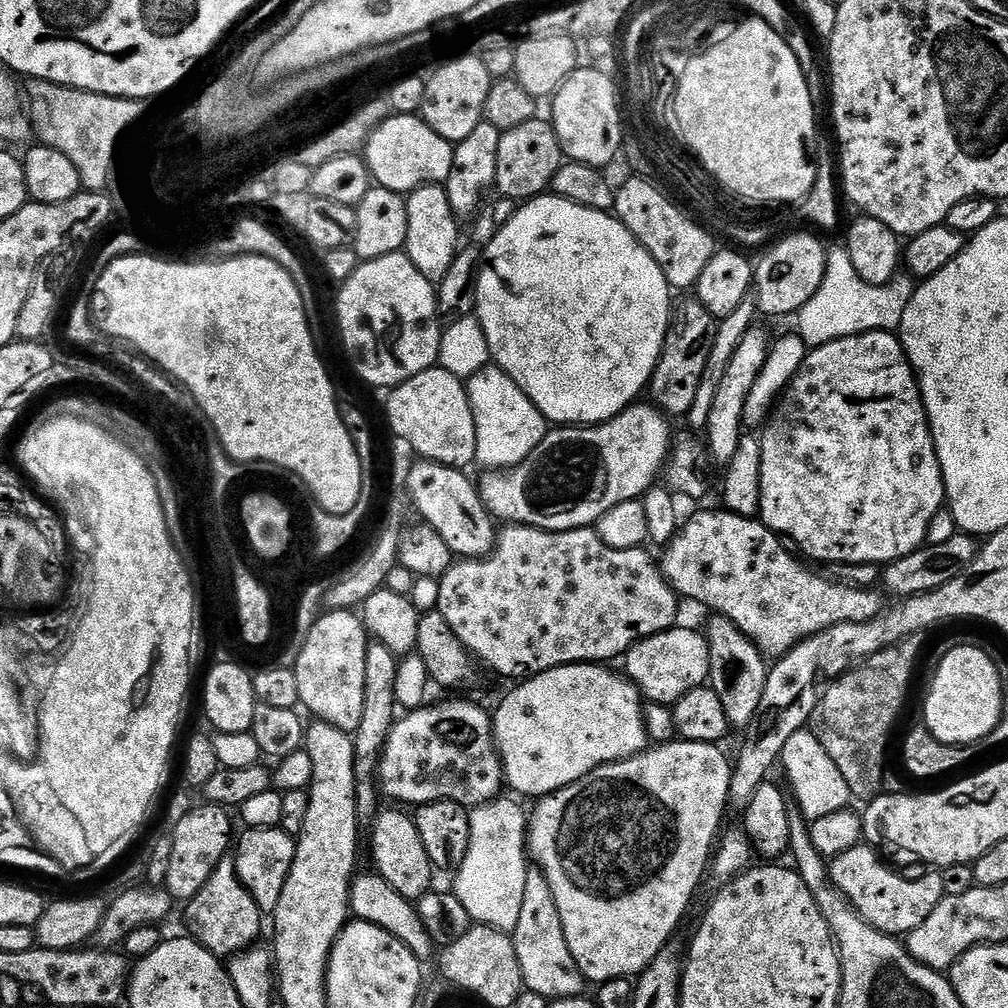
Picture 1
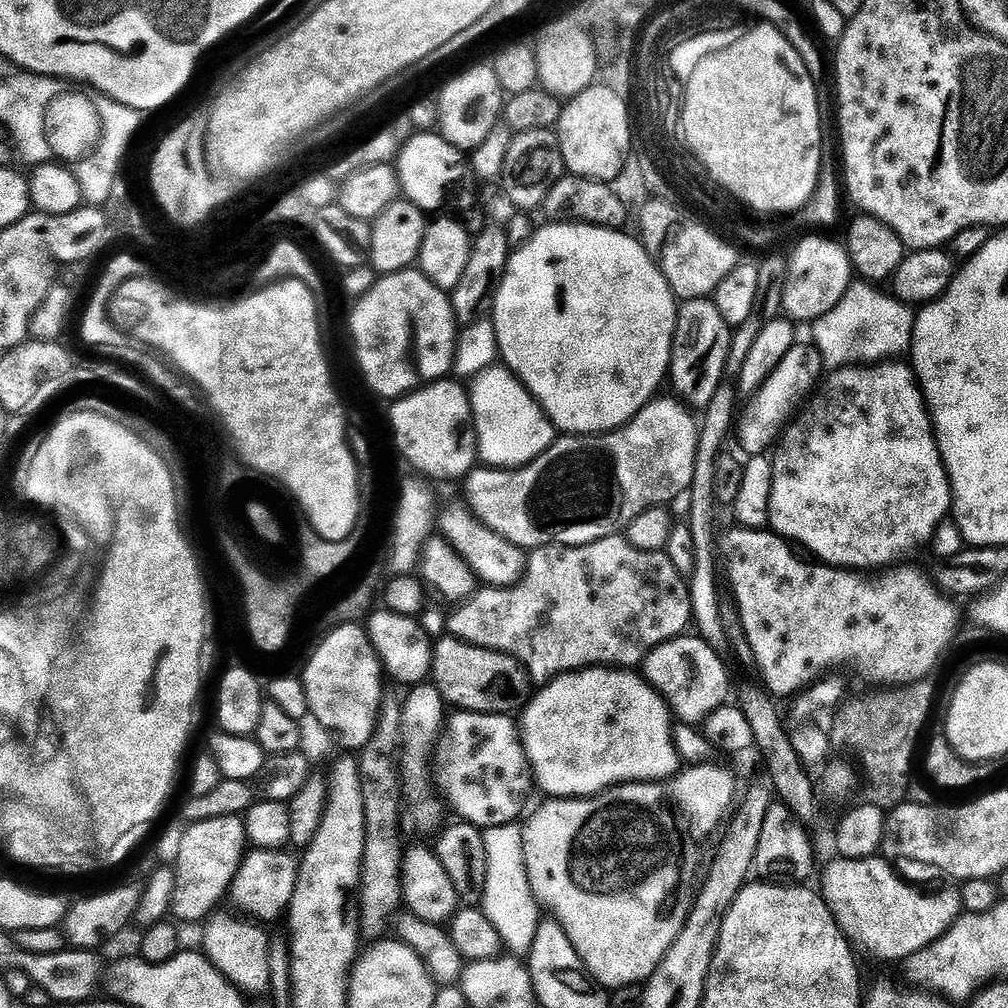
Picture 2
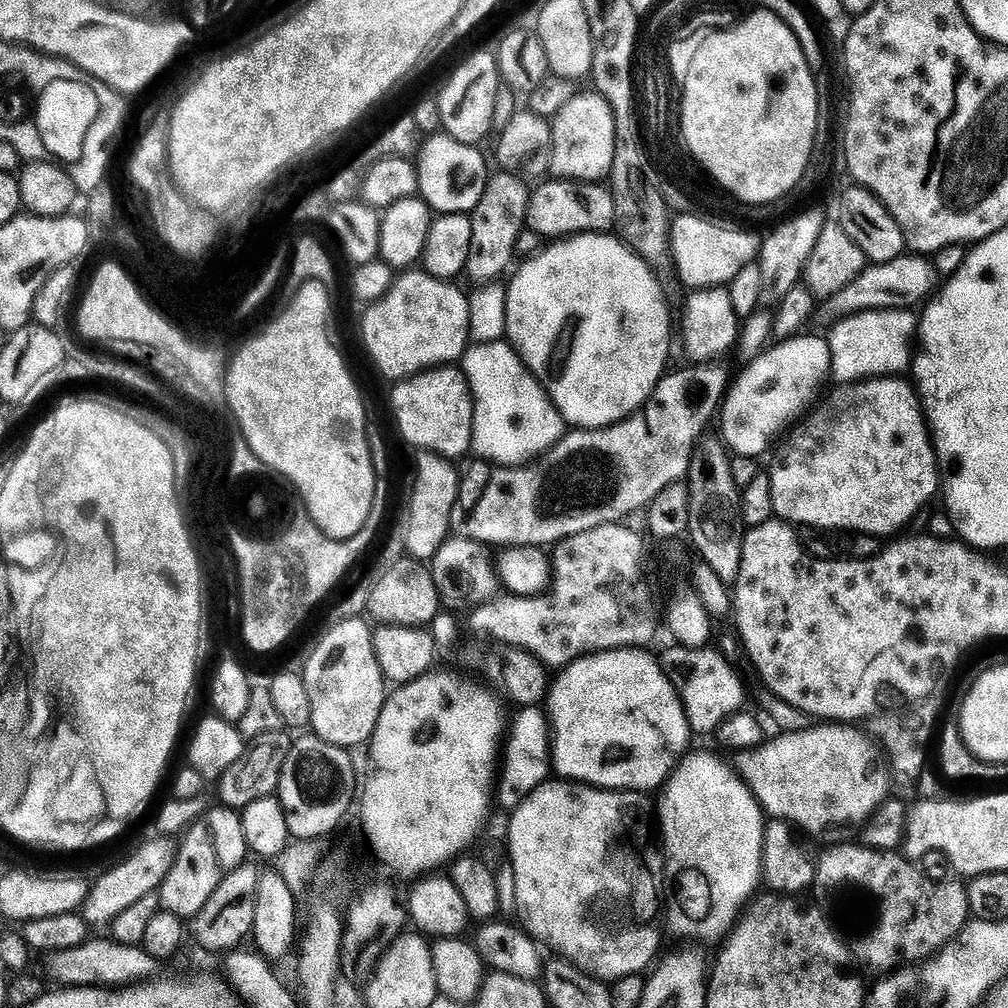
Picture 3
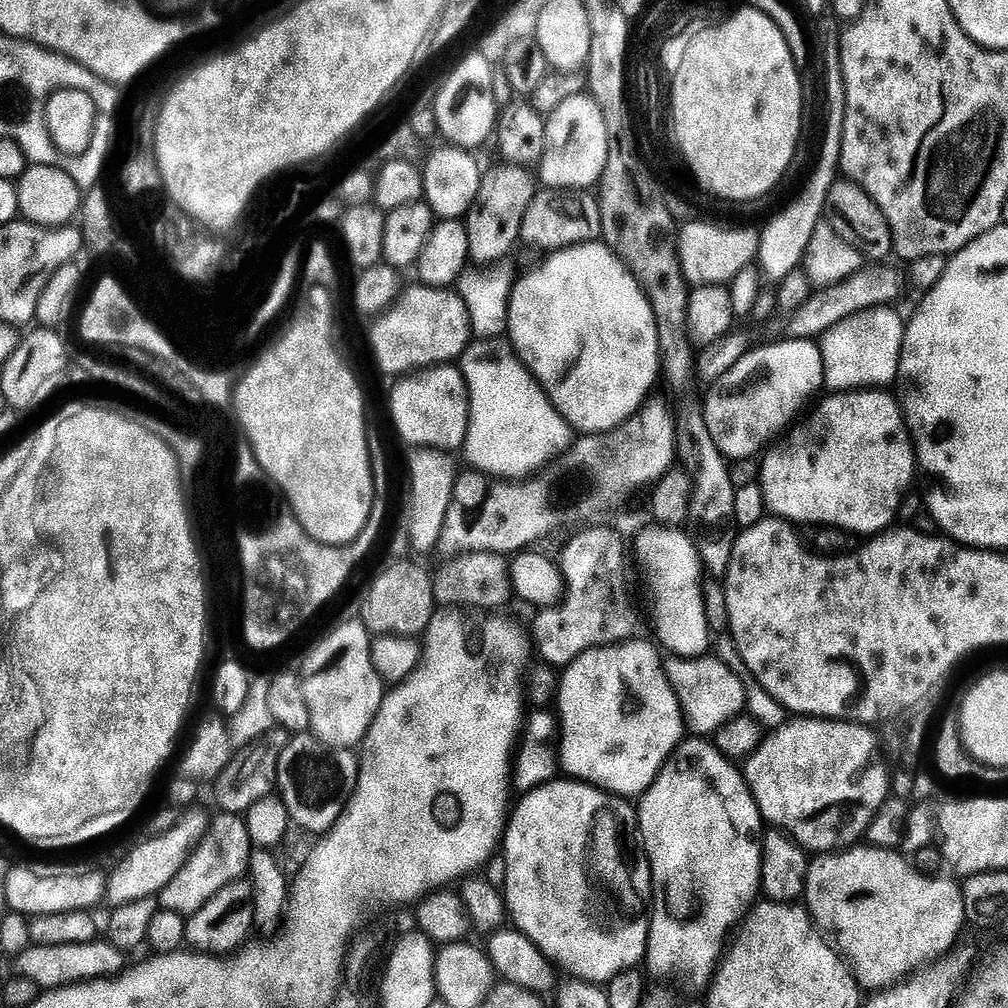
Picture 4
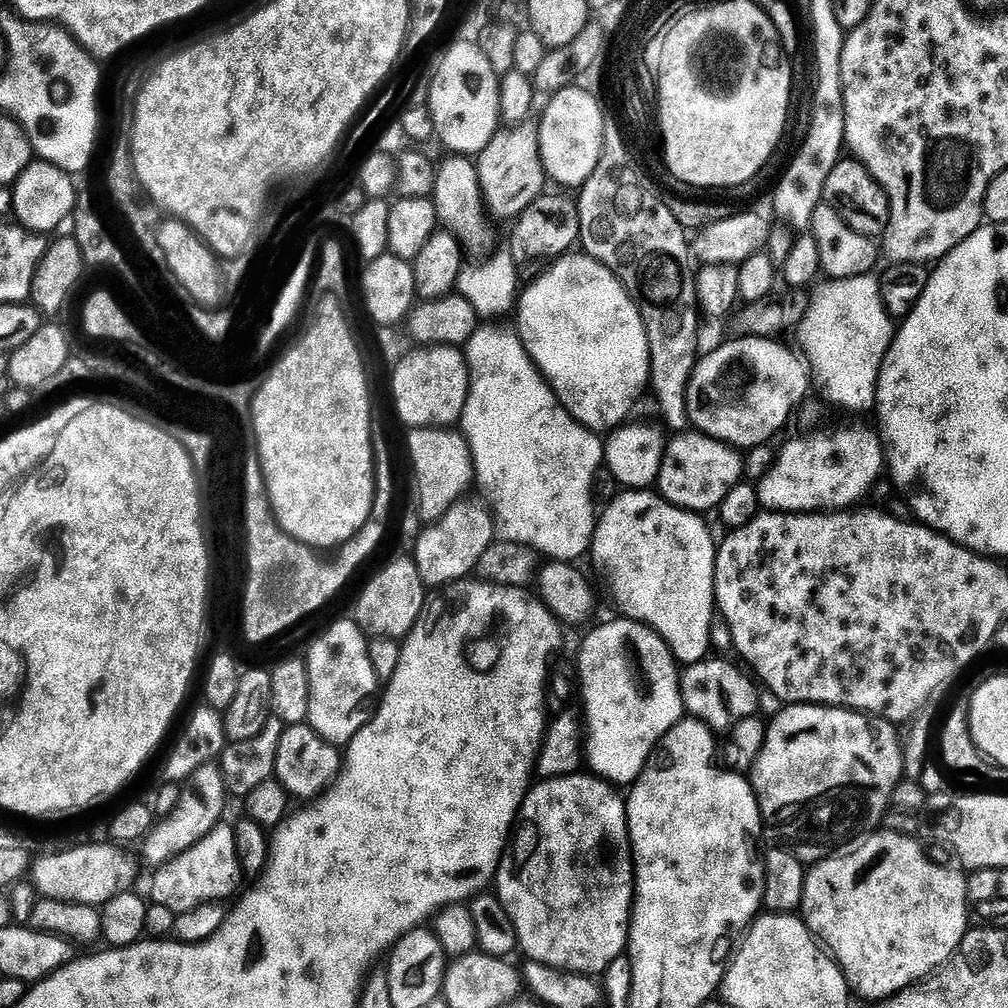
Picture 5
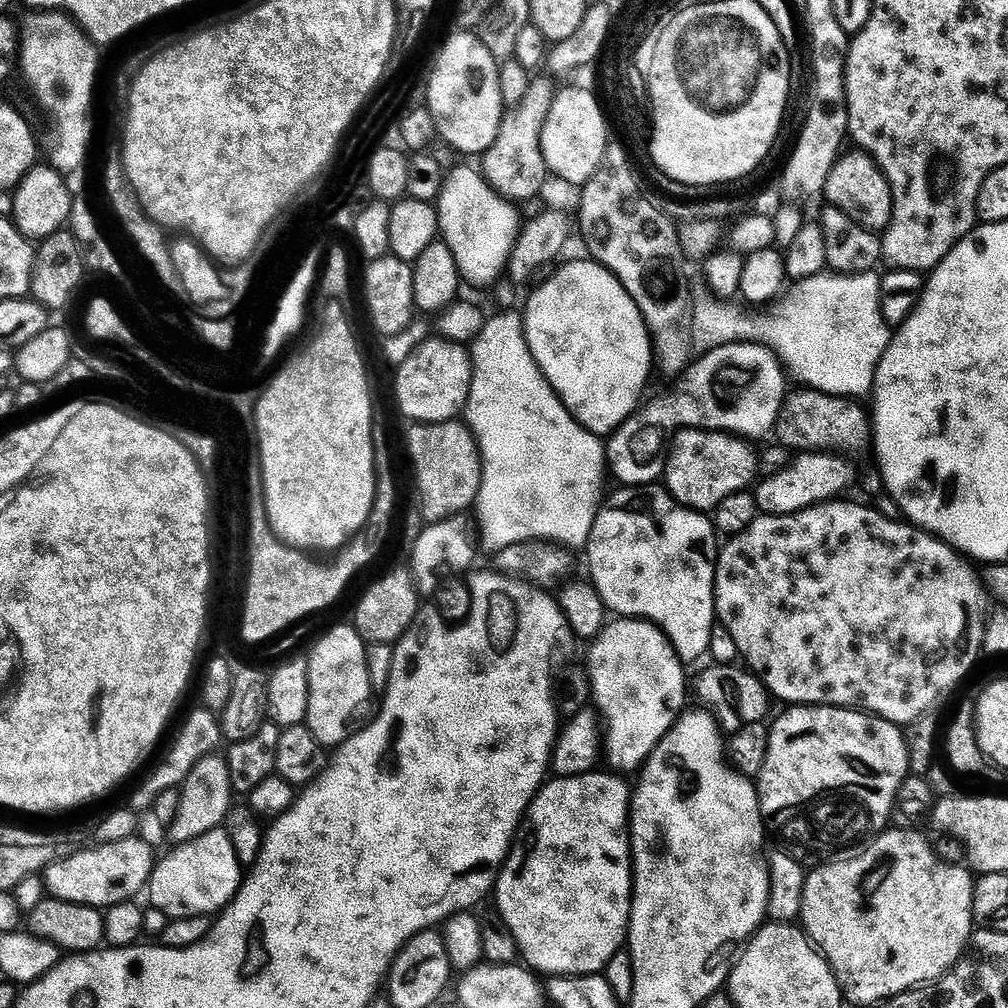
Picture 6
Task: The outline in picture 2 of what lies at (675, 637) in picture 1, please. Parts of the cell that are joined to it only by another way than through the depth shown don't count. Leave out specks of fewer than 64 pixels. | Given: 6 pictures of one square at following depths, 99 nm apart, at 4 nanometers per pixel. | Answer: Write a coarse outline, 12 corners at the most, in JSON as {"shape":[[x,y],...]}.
{"shape":[[698,635],[652,649],[642,675],[681,725],[729,703],[724,659]]}

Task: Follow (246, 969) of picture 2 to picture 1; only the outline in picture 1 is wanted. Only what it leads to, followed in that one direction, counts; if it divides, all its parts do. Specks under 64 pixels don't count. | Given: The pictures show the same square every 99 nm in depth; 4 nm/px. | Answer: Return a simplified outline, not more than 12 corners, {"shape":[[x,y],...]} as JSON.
{"shape":[[220,861],[187,908],[191,935],[221,958],[247,952],[266,915]]}

